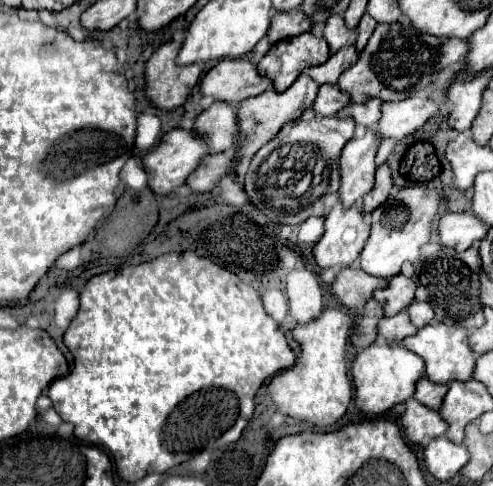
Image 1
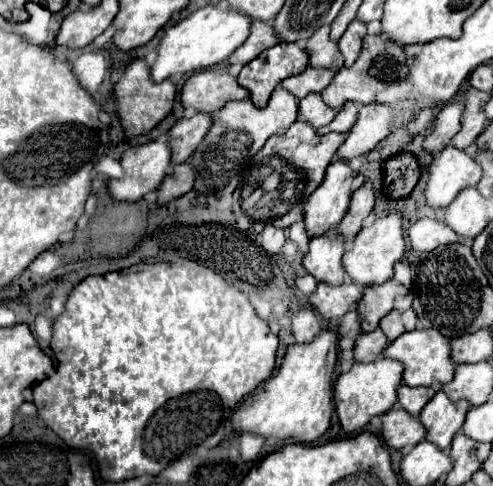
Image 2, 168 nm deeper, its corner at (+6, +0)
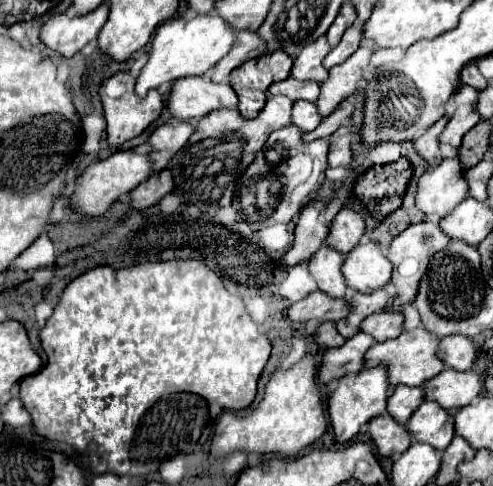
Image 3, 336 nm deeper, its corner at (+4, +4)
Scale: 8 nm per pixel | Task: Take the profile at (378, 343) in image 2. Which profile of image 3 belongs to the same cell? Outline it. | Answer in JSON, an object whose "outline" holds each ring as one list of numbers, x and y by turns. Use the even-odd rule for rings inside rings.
{"outline":[[365,332,355,334,353,338,345,340,339,348,327,348,323,352,323,360,319,366,319,382,329,384,331,380,337,380,347,374,361,372,363,368,363,354,375,344,371,336]]}

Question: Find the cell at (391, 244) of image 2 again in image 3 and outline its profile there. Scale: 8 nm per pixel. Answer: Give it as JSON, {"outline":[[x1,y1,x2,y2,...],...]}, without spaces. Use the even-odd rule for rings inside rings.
{"outline":[[375,242,355,246,341,268,345,276,345,284,355,288,357,292,375,292,375,288,383,288,391,278,393,264,379,250]]}

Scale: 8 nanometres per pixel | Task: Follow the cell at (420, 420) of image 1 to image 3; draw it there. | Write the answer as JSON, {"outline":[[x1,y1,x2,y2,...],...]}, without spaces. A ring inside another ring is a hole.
{"outline":[[377,416,369,422,369,436,379,452,379,456,393,458,395,454,401,454,409,448,411,436,405,430,405,426,397,424,391,416]]}

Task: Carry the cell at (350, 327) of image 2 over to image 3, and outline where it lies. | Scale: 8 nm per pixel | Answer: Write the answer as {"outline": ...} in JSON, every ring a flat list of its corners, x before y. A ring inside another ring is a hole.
{"outline":[[333,322,321,324,321,326,317,328,317,332,315,332,313,338,315,338,315,342,317,342,319,346,341,346,341,344,345,342,345,338,339,336,339,332,335,330,335,324,333,324]]}

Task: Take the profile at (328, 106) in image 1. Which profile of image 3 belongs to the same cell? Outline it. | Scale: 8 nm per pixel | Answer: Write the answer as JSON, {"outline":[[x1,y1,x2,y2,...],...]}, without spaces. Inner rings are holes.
{"outline":[[295,102,293,104,293,114,291,114,291,124,297,126,301,132,311,132,317,124,321,122,321,116,311,102]]}

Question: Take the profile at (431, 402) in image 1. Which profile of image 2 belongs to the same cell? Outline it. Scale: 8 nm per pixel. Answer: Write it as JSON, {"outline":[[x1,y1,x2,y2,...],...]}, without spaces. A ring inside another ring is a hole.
{"outline":[[407,384,399,386,399,406,407,410,413,416,419,416,423,406,433,398,435,390,433,388,411,388]]}

